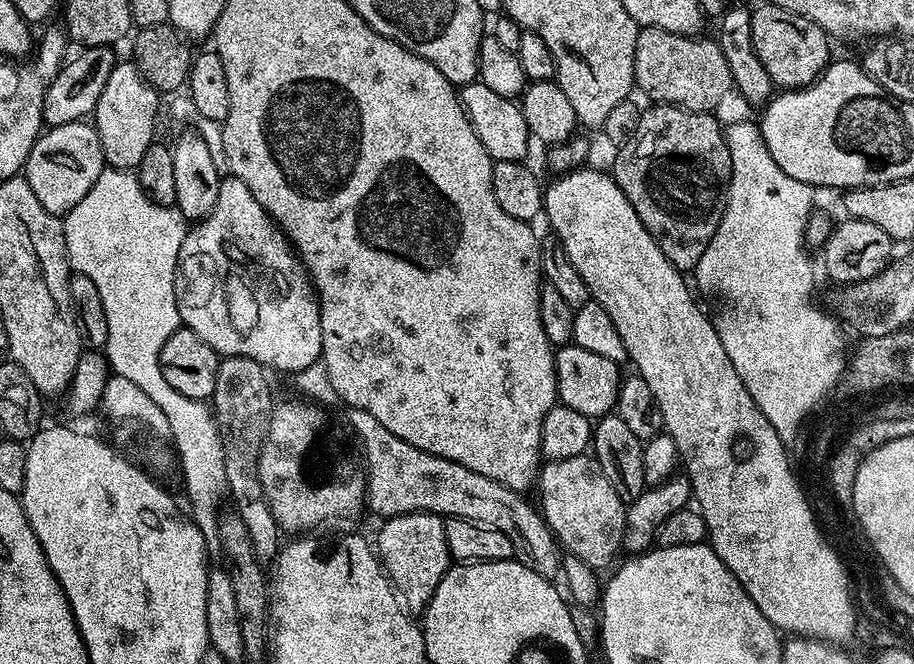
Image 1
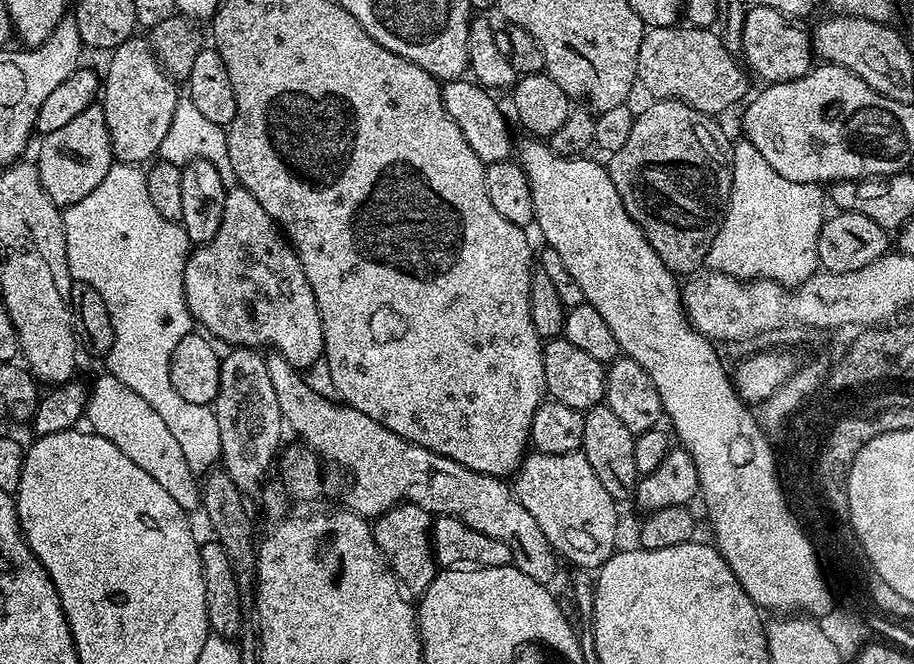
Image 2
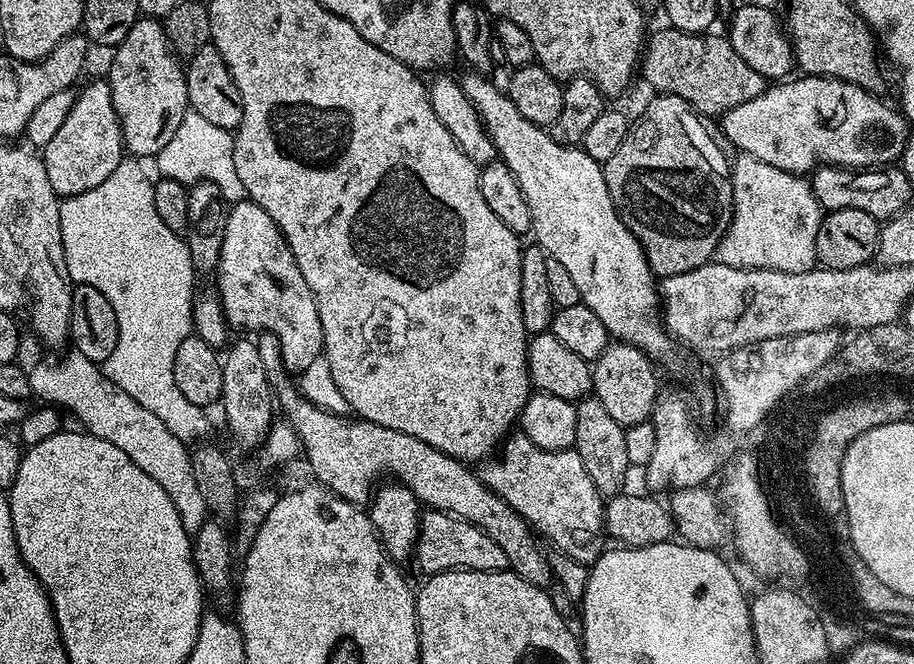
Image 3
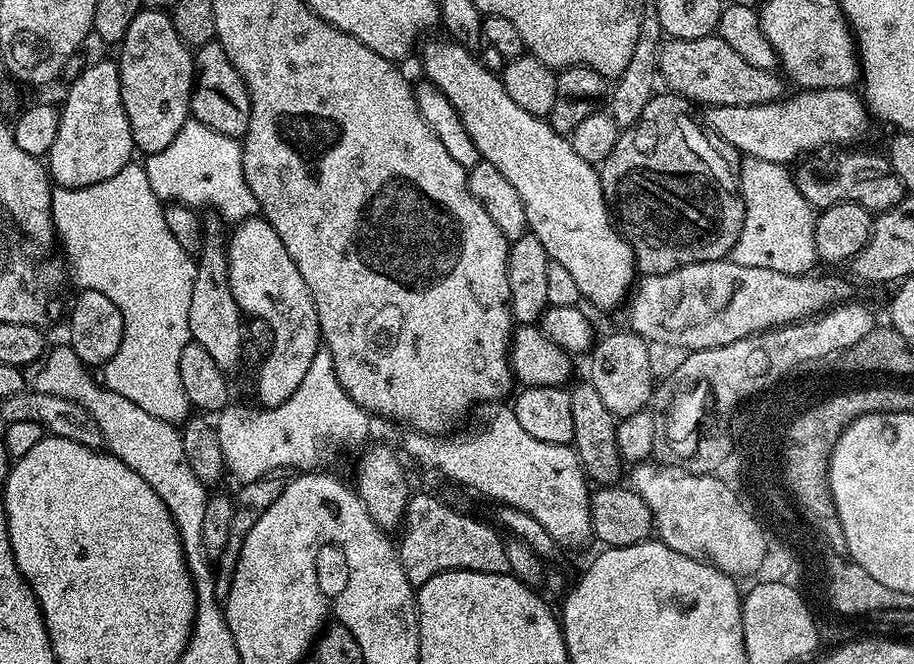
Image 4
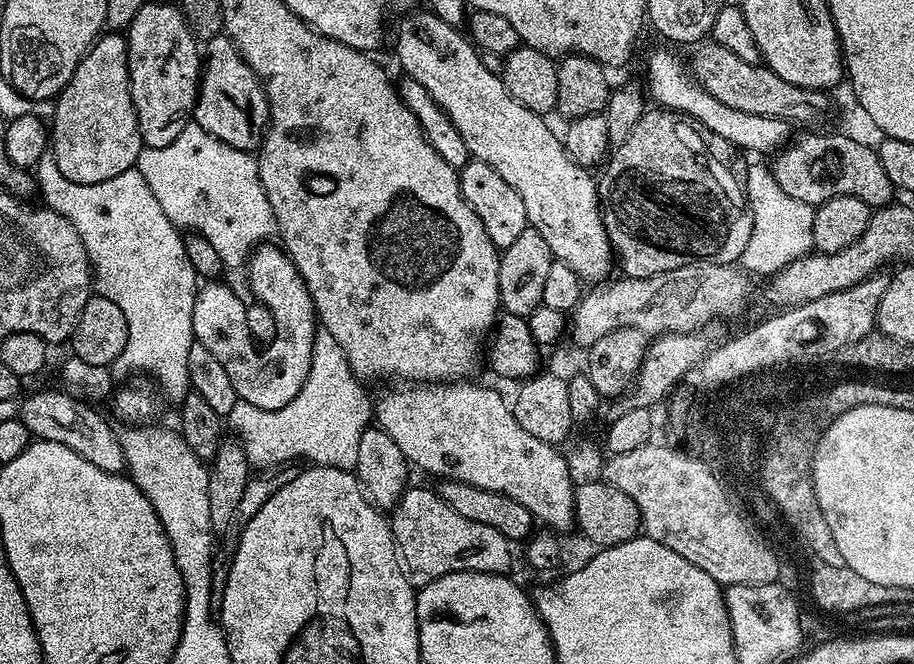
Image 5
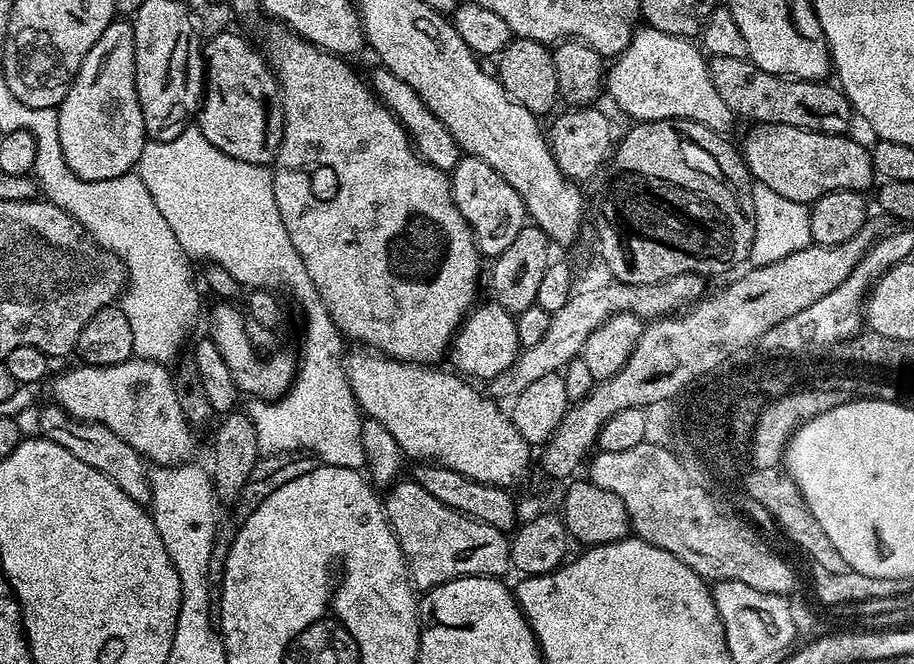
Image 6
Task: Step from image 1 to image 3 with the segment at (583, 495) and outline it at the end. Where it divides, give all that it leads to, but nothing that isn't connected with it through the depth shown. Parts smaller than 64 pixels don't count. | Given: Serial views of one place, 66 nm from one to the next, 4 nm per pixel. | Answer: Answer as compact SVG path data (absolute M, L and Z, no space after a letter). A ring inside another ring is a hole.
M512 434L503 441L499 456L500 460L492 458L479 465L480 481L522 514L526 523L532 525L545 541L548 539L553 549L565 552L578 563L595 564L606 548L606 500L594 482L590 482L590 474L586 474L586 466L582 466L579 454L570 448L557 452L542 450L523 434Z

